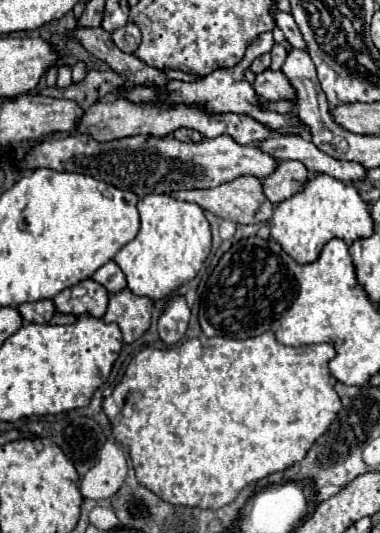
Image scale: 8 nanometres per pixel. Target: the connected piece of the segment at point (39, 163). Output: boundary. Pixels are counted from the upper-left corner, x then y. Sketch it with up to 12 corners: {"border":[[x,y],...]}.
{"border":[[227,134],[47,138],[23,170],[81,172],[143,198],[279,160]]}

